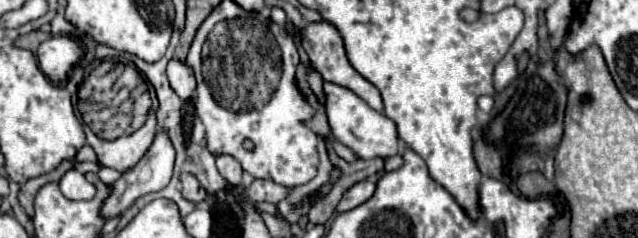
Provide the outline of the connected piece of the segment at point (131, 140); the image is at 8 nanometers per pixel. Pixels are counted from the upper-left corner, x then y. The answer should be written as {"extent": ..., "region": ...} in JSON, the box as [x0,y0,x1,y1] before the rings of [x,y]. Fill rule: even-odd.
{"extent":[85,82,159,174],"region":[[[149,82],[148,92],[150,92],[152,100],[151,113],[147,116],[145,124],[139,130],[135,130],[133,134],[121,136],[115,140],[103,140],[89,126],[85,126],[87,142],[93,146],[93,150],[97,154],[97,162],[101,166],[113,168],[113,170],[123,174],[123,172],[131,170],[131,166],[135,166],[143,158],[143,154],[147,152],[147,146],[151,146],[157,132],[156,111],[159,103],[155,90]]]}

